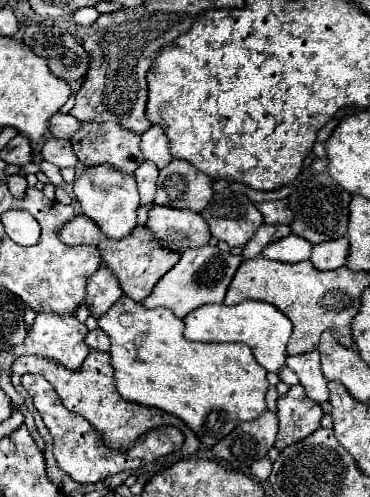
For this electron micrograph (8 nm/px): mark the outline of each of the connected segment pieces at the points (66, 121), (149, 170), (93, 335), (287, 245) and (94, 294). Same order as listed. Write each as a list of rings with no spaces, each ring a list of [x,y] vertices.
[[[55,113],[49,119],[49,133],[57,139],[71,139],[71,135],[79,129],[79,121],[73,115]]]
[[[145,159],[141,163],[141,167],[135,171],[137,177],[137,187],[139,187],[139,195],[141,195],[141,203],[151,203],[155,199],[155,181],[157,181],[159,169],[155,163],[149,163],[149,159]]]
[[[99,327],[89,331],[85,335],[85,343],[91,347],[91,349],[97,349],[97,351],[109,351],[109,337],[107,333],[103,333]]]
[[[287,235],[275,243],[269,243],[261,255],[265,259],[273,259],[273,261],[283,261],[283,263],[299,263],[309,259],[311,255],[311,243],[301,239],[299,235]]]
[[[101,265],[91,277],[89,277],[89,285],[85,287],[87,295],[85,295],[85,303],[91,311],[93,317],[101,317],[109,311],[109,307],[113,303],[119,301],[119,297],[123,295],[117,277],[113,275],[113,271],[109,271],[109,267]]]

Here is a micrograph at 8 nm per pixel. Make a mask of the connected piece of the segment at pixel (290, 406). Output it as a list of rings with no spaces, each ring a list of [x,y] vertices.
[[[301,385],[289,389],[287,395],[279,397],[277,401],[279,413],[279,435],[275,441],[277,449],[285,449],[299,439],[311,435],[323,417],[323,409],[319,403],[313,403]]]

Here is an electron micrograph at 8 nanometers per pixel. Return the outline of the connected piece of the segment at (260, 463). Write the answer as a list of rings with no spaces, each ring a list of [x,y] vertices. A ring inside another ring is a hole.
[[[269,457],[257,459],[257,461],[251,465],[251,473],[253,473],[253,477],[257,477],[259,481],[265,481],[265,479],[269,477],[269,473],[271,473],[271,461],[269,461]]]

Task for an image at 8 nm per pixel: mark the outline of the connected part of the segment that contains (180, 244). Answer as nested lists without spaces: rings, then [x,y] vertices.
[[[153,205],[147,227],[165,249],[177,253],[207,245],[211,239],[209,225],[197,211],[177,211],[173,207]]]

